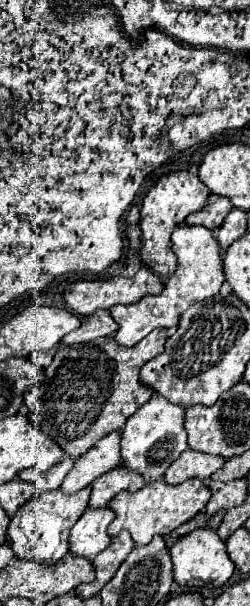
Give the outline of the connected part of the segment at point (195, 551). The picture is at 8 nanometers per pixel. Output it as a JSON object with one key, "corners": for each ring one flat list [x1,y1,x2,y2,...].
{"corners":[[210,528,194,530,192,534,176,540,170,548,170,558,174,566,174,582,182,588,220,588,234,574,234,564,226,556,226,544,218,540,218,534]]}

